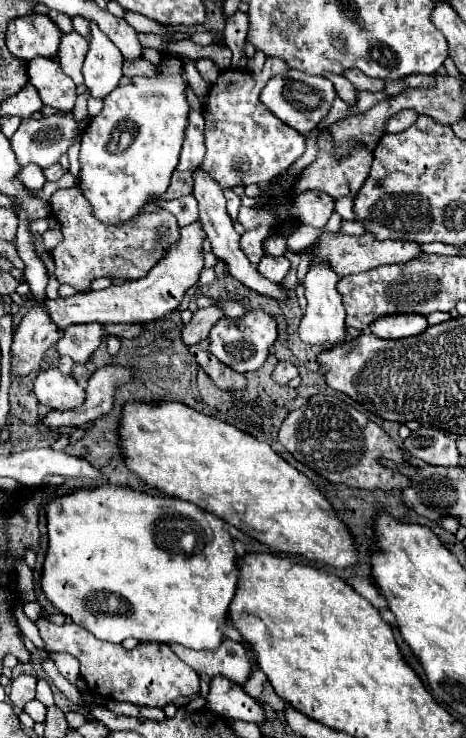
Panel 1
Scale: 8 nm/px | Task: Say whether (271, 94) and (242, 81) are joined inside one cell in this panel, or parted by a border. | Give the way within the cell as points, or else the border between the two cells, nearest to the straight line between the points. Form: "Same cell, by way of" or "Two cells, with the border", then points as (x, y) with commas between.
Two cells, with the border (289, 68), (287, 71), (268, 79), (268, 82), (261, 90), (259, 98), (265, 105), (265, 108), (268, 108), (282, 123), (305, 135)

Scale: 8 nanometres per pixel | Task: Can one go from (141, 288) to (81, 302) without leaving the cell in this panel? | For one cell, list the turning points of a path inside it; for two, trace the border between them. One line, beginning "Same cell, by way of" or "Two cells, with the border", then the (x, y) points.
Same cell, by way of (111, 298)

